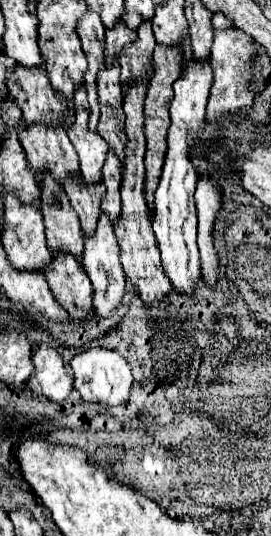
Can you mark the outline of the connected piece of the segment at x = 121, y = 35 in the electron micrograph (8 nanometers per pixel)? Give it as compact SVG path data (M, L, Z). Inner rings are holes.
M119 20L111 30L107 30L107 34L105 34L105 40L107 40L107 46L105 46L105 62L107 62L107 66L111 66L119 58L119 52L127 44L133 44L135 36L137 34L133 30L129 30L123 24L123 20Z

